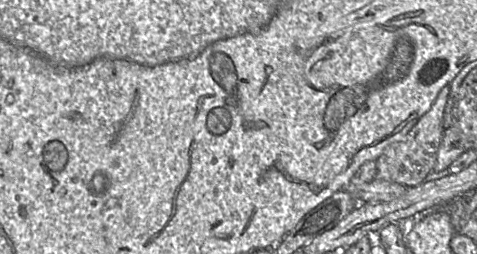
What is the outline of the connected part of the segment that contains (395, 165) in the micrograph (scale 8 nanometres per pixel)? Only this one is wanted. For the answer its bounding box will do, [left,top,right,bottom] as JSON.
[376,86,450,187]

